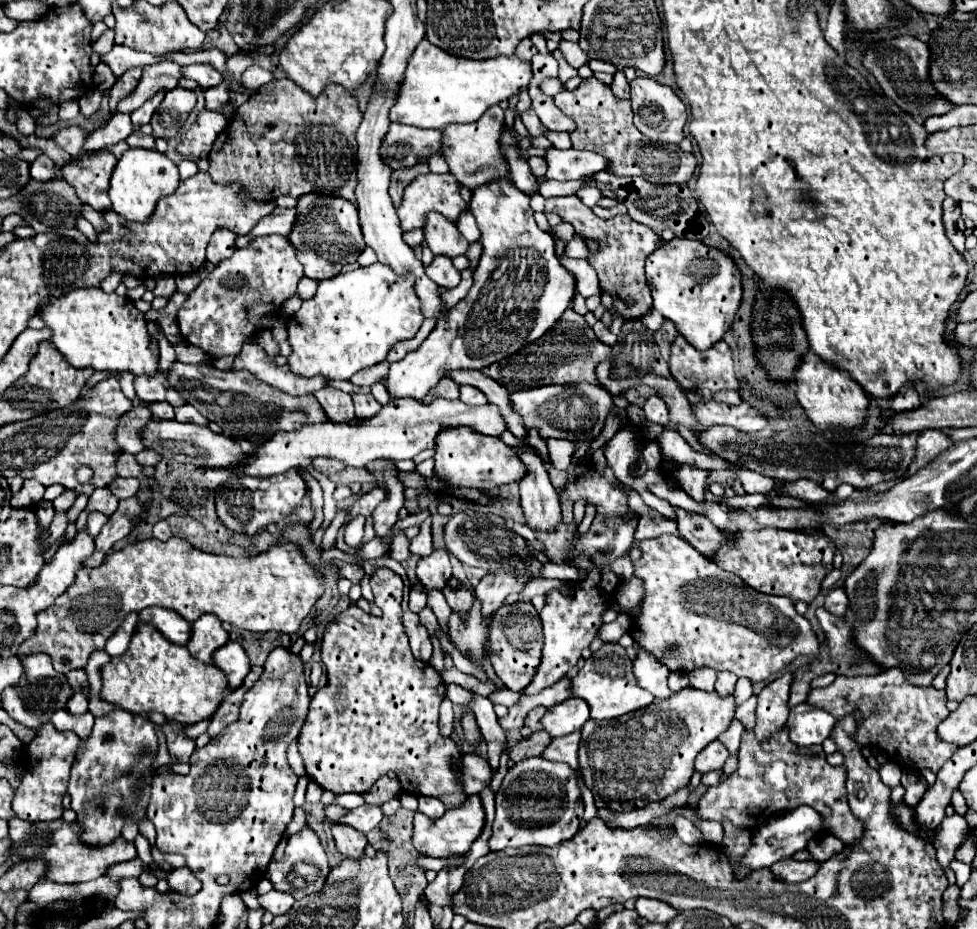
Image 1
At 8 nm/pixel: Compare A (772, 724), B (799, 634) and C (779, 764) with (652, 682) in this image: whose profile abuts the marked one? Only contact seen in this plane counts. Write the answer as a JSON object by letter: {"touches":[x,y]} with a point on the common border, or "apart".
{"A":"apart","B":{"touches":[655,655]},"C":"apart"}

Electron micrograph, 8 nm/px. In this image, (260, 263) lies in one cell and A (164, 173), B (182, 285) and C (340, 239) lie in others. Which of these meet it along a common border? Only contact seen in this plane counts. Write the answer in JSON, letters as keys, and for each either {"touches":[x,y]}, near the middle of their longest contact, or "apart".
{"A":"apart","B":{"touches":[196,287]},"C":{"touches":[296,255]}}

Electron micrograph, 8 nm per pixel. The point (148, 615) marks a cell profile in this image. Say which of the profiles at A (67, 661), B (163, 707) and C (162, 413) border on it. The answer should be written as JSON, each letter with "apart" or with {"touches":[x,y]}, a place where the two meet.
{"A":{"touches":[167,609]},"B":{"touches":[162,634]},"C":"apart"}

